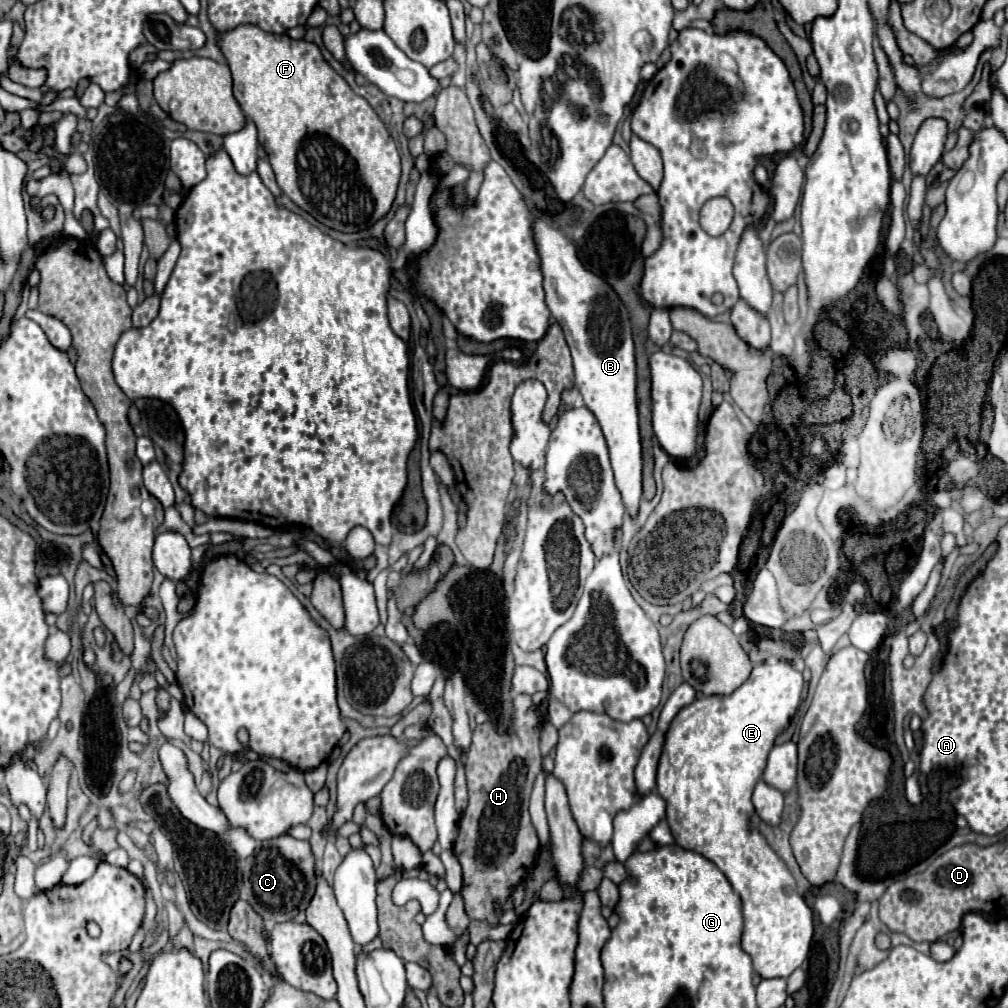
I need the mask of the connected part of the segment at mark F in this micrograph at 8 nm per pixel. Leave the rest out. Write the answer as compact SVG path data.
M240 24L232 30L226 32L216 32L216 44L220 48L220 52L224 54L224 58L228 60L232 78L234 78L234 98L240 104L242 112L246 116L250 116L250 120L254 120L256 128L258 128L258 142L262 144L264 152L268 154L268 160L274 168L276 174L276 182L278 186L306 212L310 212L318 222L340 230L340 232L358 232L364 230L366 226L372 226L376 220L380 220L392 206L394 196L396 196L396 188L398 188L398 180L400 180L400 154L396 150L394 140L390 138L384 122L380 120L380 116L374 112L374 108L358 94L354 94L354 90L348 86L348 82L322 58L320 48L312 42L306 40L292 40L286 34L270 34L264 32L262 28L254 26L254 24Z

